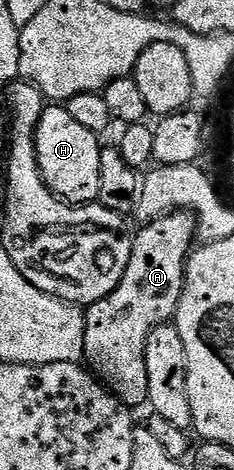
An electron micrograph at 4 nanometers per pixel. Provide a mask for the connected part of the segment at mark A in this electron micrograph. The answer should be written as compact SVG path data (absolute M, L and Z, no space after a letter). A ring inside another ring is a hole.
M176 210L151 219L144 226L133 237L130 264L118 288L109 297L93 302L85 313L85 359L92 364L93 373L129 408L148 402L146 346L154 329L176 317L199 219L193 211Z

